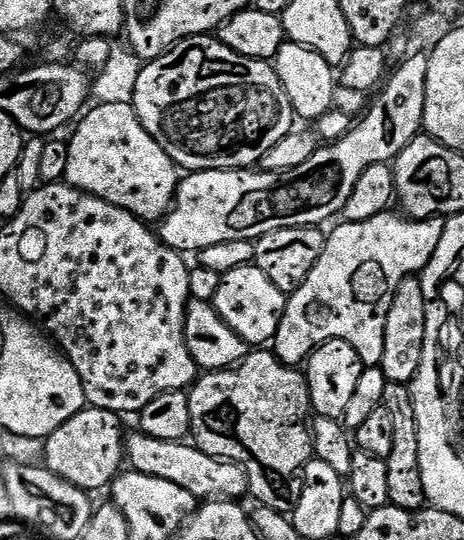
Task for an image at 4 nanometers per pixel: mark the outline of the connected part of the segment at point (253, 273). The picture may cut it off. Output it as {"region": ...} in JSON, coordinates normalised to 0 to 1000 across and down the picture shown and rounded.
{"region":[[[532,493],[481,509],[474,537],[466,537],[466,552],[457,561],[461,572],[474,581],[474,589],[483,589],[483,596],[491,596],[491,604],[500,604],[500,611],[509,611],[509,619],[517,619],[517,626],[526,626],[530,637],[573,641],[588,631],[595,611],[603,604],[603,589],[616,580],[619,554],[619,543],[606,541],[595,530],[586,530],[578,507],[569,507],[558,496]]]}

